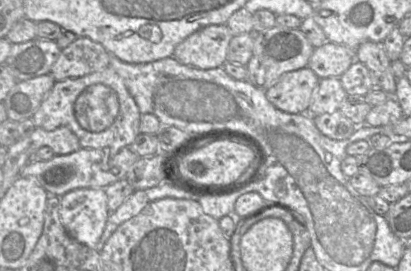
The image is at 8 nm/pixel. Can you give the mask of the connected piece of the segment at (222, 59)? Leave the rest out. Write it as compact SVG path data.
M225 24L208 25L179 43L173 57L180 63L198 69L213 69L227 62L228 46L233 35Z

